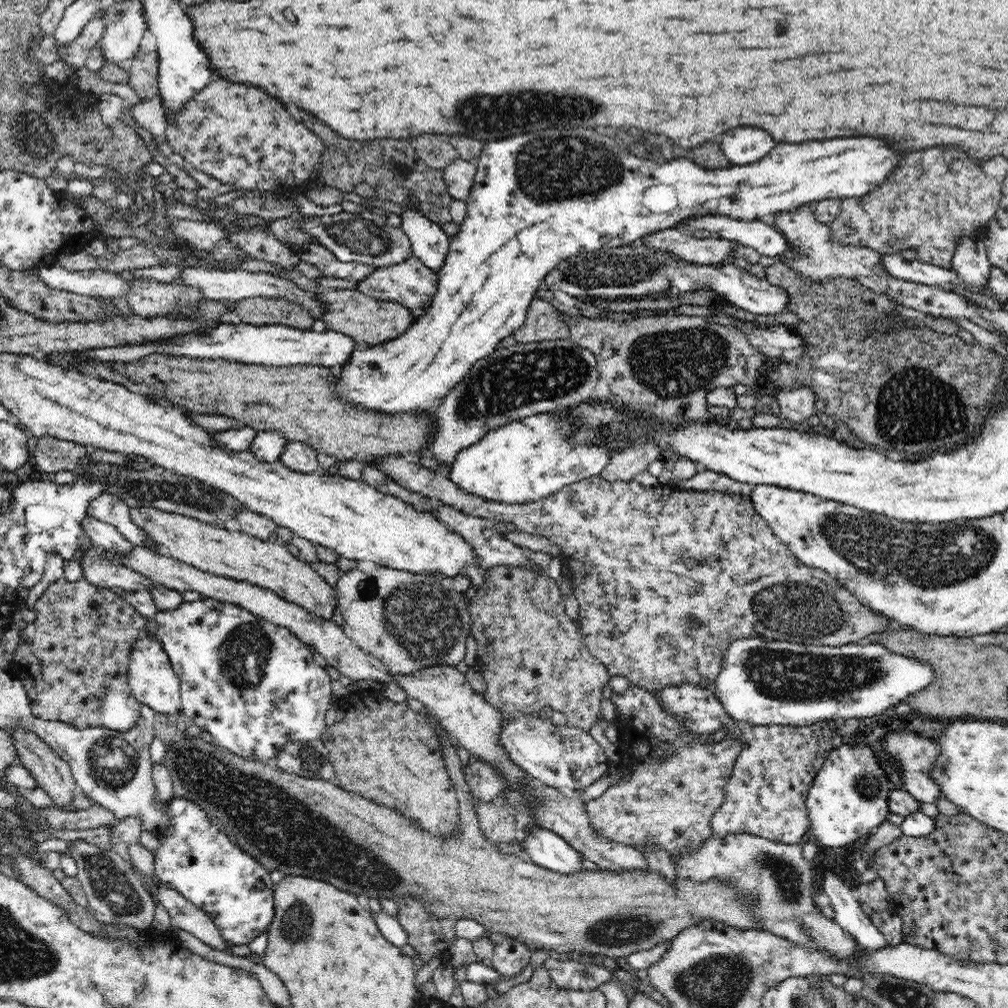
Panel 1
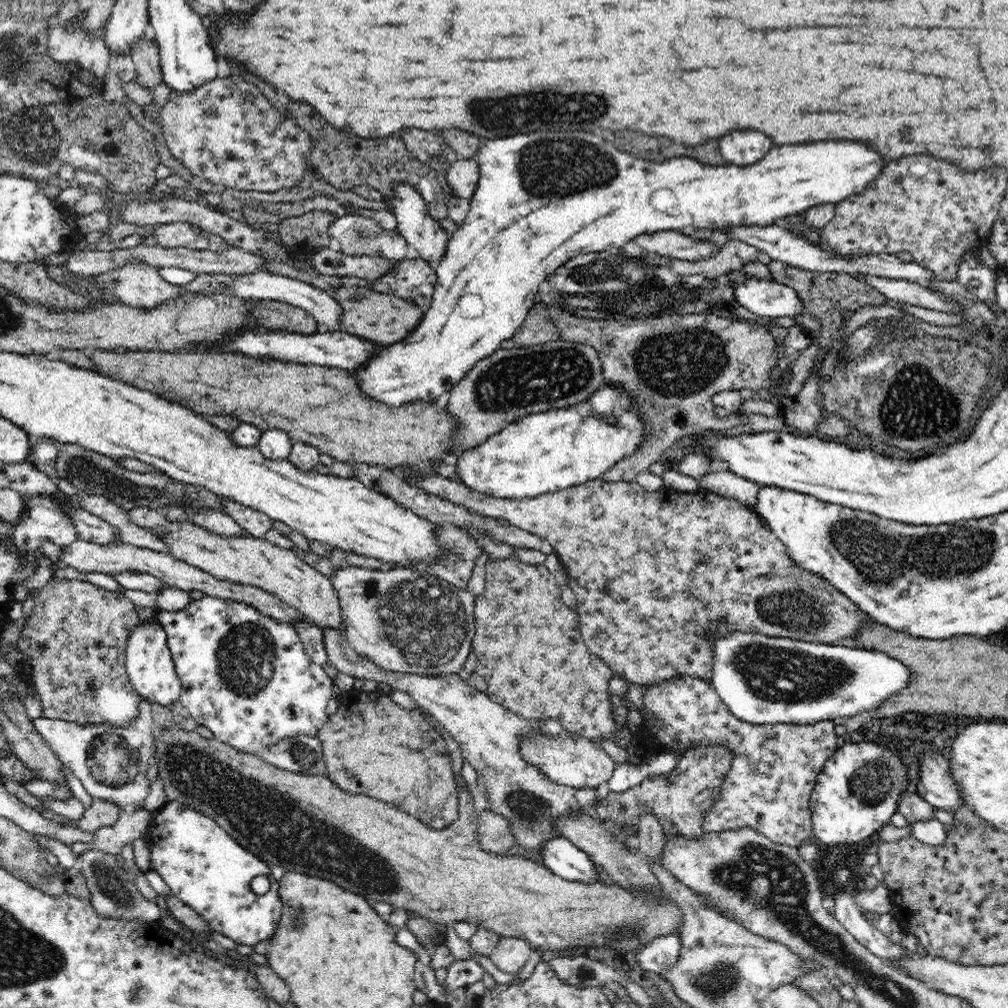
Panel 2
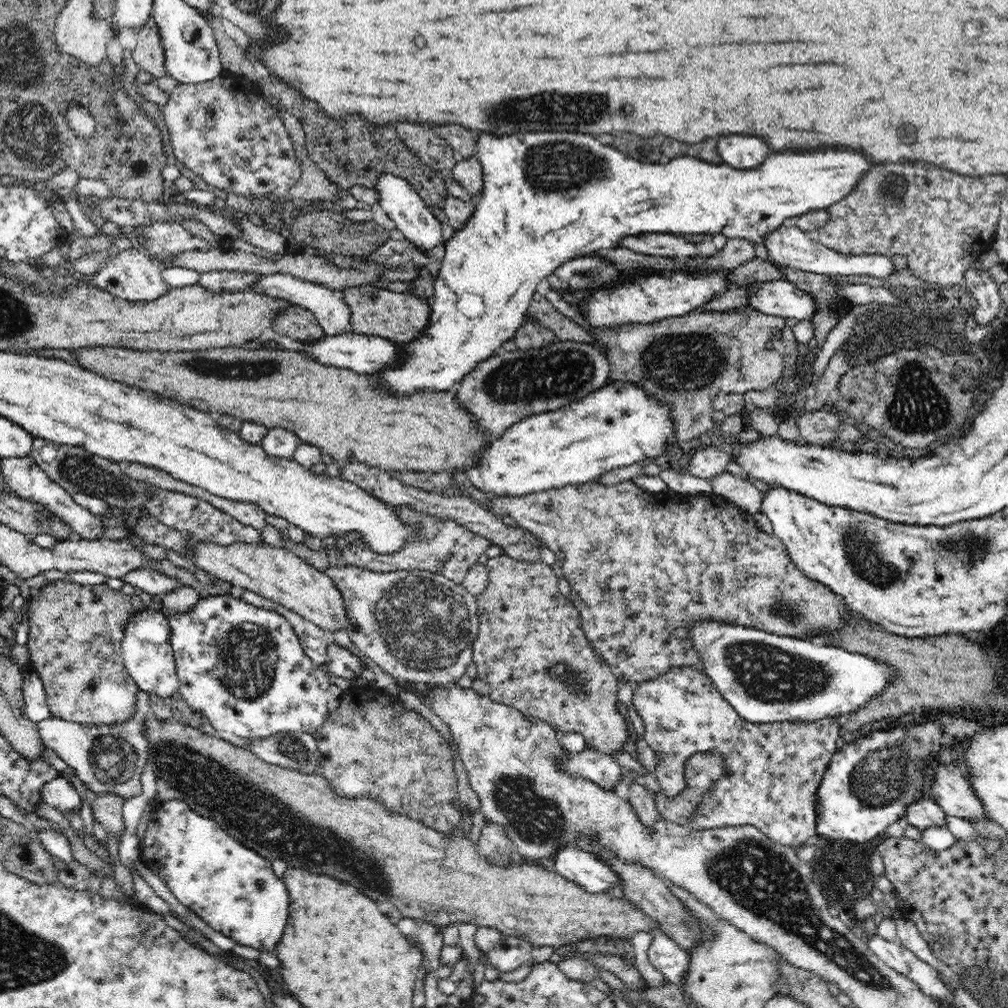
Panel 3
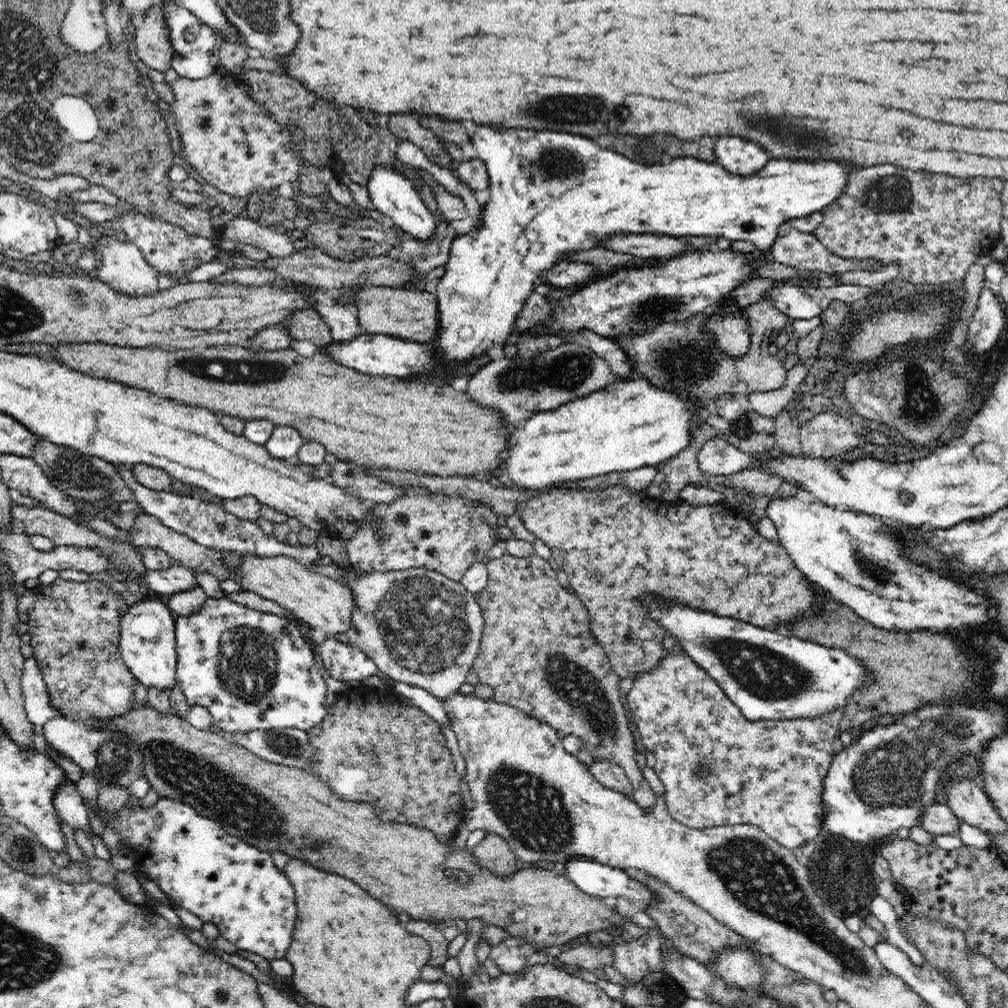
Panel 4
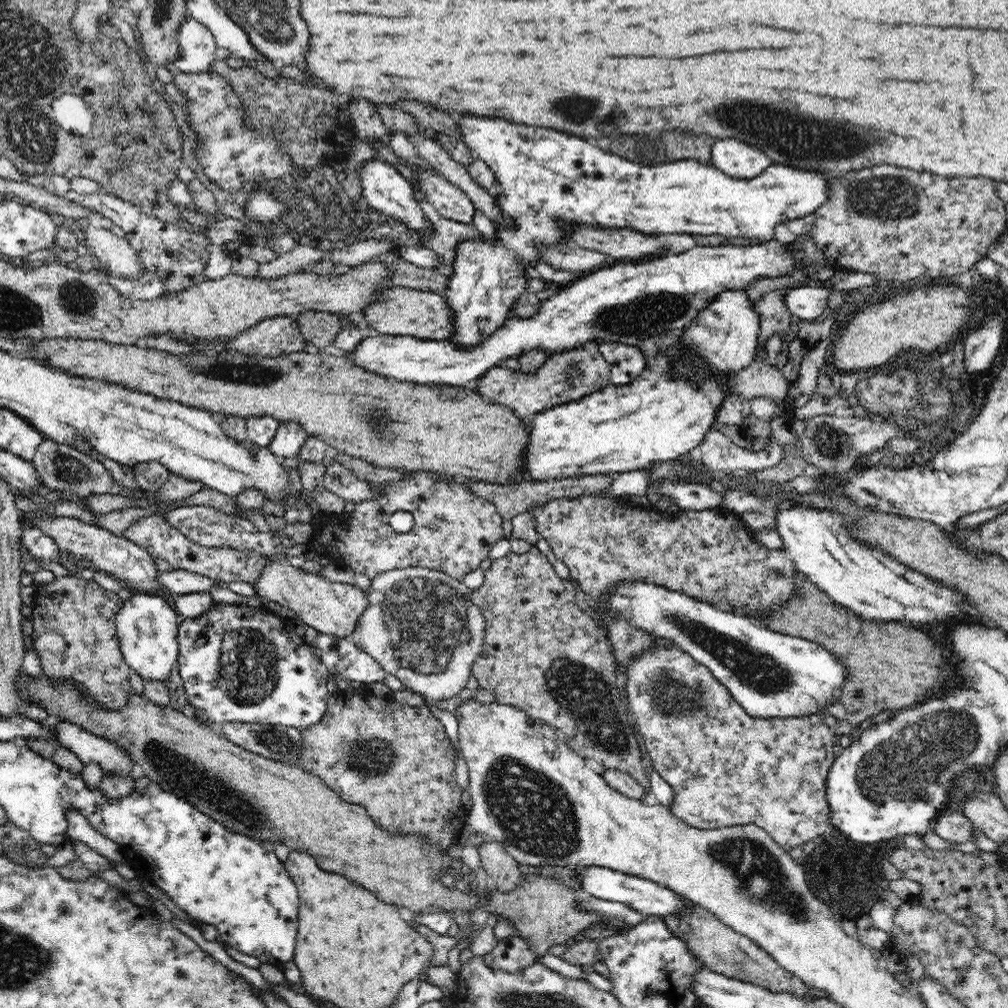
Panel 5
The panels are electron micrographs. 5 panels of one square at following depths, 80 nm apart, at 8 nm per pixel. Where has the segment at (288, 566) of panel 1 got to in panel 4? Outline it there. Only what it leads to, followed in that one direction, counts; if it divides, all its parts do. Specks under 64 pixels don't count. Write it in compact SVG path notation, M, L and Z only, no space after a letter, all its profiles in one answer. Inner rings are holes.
M254 553L244 554L244 562L242 562L242 568L240 568L240 574L236 576L235 581L240 583L243 590L248 592L255 592L259 594L263 599L274 601L278 603L284 609L292 612L296 619L309 624L311 627L320 627L327 632L327 634L338 634L341 632L347 632L352 626L352 614L359 608L359 600L354 595L354 591L350 586L346 586L333 578L318 574L312 568L295 558L290 558L286 555L276 555L260 557Z

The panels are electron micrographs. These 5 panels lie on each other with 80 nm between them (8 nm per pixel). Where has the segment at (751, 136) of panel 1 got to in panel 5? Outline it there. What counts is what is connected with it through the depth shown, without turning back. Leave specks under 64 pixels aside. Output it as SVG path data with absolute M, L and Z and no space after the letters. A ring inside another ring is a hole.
M734 138L718 140L712 148L712 165L725 175L736 179L754 178L771 164L766 154L760 154L760 150Z

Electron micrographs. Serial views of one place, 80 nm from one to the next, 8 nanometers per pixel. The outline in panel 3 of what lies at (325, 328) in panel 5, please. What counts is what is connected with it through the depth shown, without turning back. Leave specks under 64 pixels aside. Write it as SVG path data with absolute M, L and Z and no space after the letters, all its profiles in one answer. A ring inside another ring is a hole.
M296 305L284 307L272 320L271 327L280 335L296 341L314 342L324 340L327 336L314 315L308 309Z

